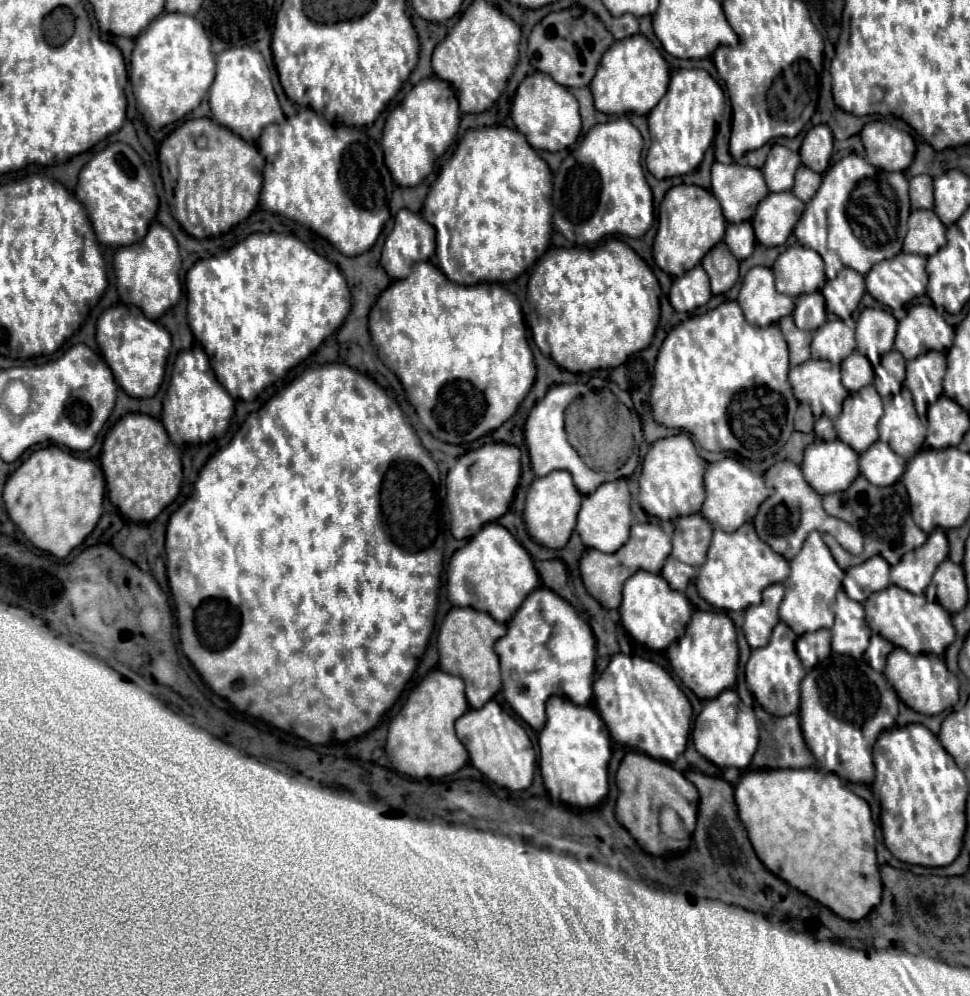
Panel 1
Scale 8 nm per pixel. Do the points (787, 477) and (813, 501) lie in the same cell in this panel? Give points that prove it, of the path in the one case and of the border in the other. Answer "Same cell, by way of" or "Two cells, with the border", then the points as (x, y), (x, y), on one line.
Same cell, by way of (792, 477)

